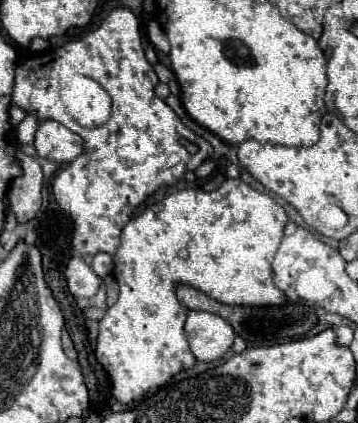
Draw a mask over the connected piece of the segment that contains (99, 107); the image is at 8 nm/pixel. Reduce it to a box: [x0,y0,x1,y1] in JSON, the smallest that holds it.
[61,74,111,128]

